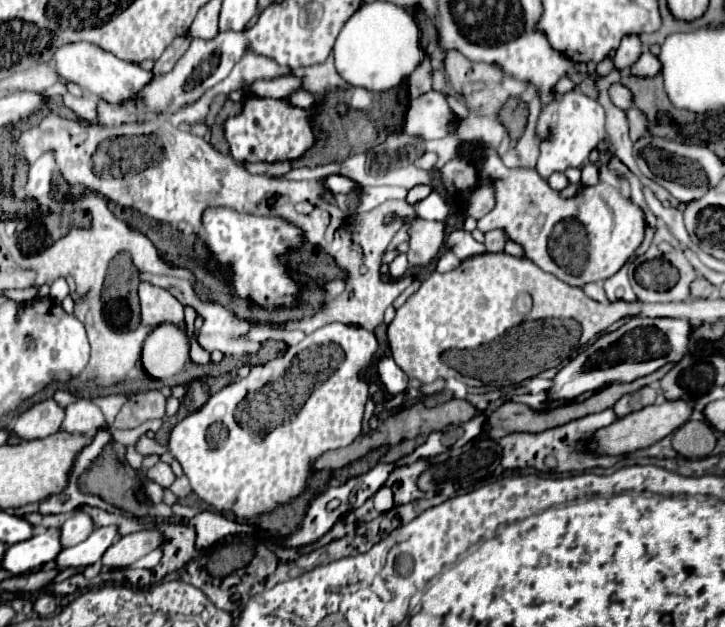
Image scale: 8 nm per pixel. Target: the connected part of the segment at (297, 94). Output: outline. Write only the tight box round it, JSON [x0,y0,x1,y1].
[286,91,316,109]

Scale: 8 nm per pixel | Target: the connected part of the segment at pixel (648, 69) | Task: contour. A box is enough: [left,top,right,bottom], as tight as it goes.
[628,51,660,77]

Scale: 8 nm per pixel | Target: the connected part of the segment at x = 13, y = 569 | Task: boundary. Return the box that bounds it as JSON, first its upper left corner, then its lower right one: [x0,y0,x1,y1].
[2,527,62,575]

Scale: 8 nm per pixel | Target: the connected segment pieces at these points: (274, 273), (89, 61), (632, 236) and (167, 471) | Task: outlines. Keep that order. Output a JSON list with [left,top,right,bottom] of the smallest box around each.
[[204,207,302,309],[52,41,152,103],[472,141,646,287],[146,461,176,487]]

